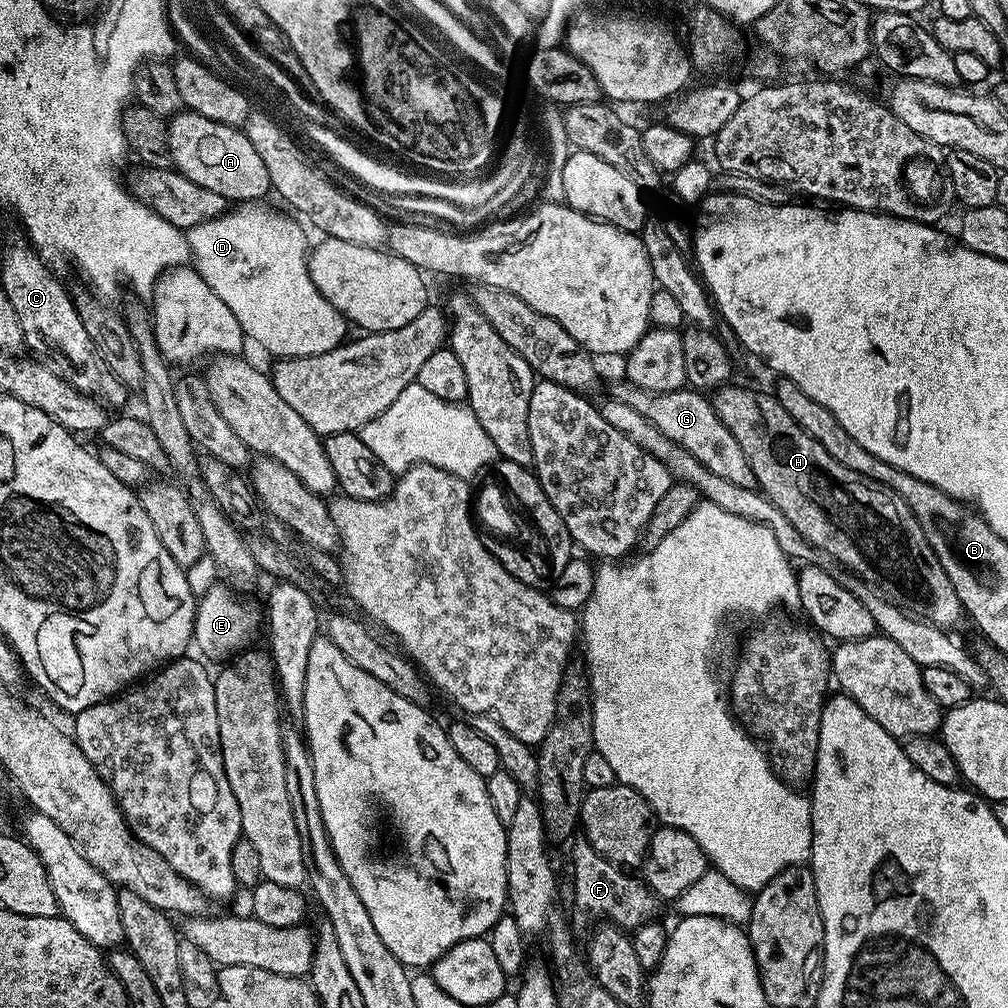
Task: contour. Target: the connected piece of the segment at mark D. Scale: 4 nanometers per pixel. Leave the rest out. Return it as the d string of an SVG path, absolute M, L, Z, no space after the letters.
M244 202L210 222L187 229L189 253L194 267L218 298L234 313L245 337L279 359L312 357L345 343L350 325L310 278L310 243L305 230L294 220L260 202Z

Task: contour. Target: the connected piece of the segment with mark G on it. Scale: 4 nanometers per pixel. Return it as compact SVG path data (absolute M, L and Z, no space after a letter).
M621 382L613 386L610 396L611 399L626 402L626 406L638 410L638 414L642 414L642 418L658 426L658 430L662 430L662 434L666 434L670 442L694 454L694 458L698 458L698 462L702 462L706 470L718 474L718 478L726 478L726 482L735 482L737 486L753 487L754 479L750 462L746 462L746 454L742 454L742 446L738 446L738 438L734 438L734 434L726 430L722 418L718 418L714 410L711 399L703 391L685 386L677 392L655 393Z

